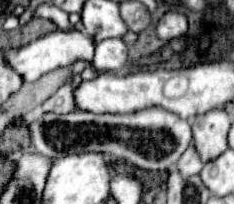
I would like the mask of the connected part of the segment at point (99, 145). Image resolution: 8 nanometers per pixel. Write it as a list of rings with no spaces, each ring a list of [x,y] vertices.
[[[159,106],[145,108],[131,114],[93,114],[93,112],[69,112],[69,114],[43,114],[33,120],[31,114],[23,116],[31,132],[31,146],[43,156],[61,158],[81,152],[103,152],[111,158],[123,158],[125,162],[151,170],[165,172],[181,158],[183,150],[191,144],[191,126],[177,114]]]

